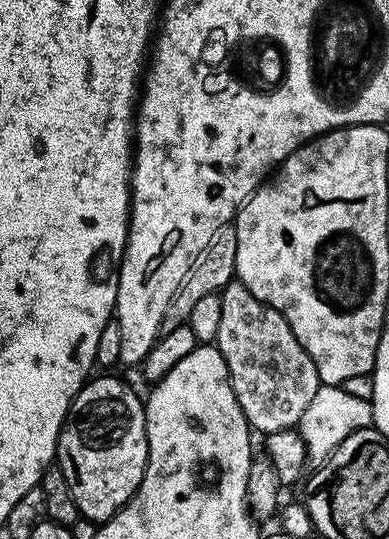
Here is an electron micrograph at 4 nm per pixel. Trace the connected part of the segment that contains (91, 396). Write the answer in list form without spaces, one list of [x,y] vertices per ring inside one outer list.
[[[95,377],[82,386],[78,396],[73,399],[72,406],[68,408],[68,417],[64,420],[56,444],[55,460],[62,475],[66,475],[70,495],[74,503],[78,503],[81,517],[103,523],[109,521],[136,494],[136,488],[142,483],[142,475],[148,462],[148,440],[142,397],[116,377]]]

